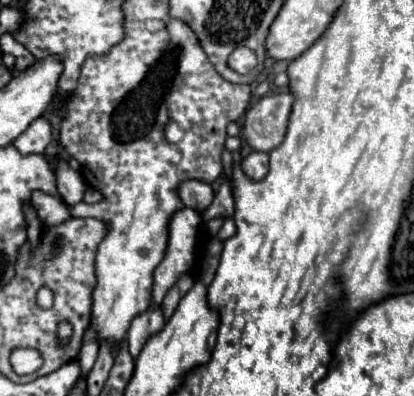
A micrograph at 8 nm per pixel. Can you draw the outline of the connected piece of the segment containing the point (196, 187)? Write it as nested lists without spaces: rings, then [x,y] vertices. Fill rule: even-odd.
[[[200,180],[182,182],[178,188],[178,194],[180,194],[180,200],[184,202],[184,206],[194,208],[198,214],[206,212],[208,206],[212,204],[212,198],[214,198],[212,188]],[[192,194],[194,194],[194,200],[192,200]]]

